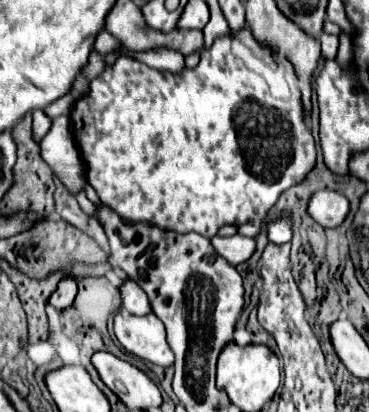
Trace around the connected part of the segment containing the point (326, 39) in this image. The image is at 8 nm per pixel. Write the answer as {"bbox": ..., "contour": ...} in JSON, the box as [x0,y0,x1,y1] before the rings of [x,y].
{"bbox":[320,33,339,59],"contour":[[[323,33],[320,37],[322,56],[334,59],[338,52],[339,38],[337,35]]]}

